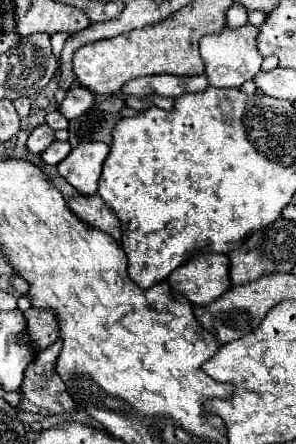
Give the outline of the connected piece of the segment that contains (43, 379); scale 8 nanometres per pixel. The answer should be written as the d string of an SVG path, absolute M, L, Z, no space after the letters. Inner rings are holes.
M61 340L47 346L43 352L35 354L33 362L25 370L25 380L21 386L23 398L19 406L25 412L53 416L63 412L75 412L75 402L67 394L63 380L55 372L55 362L61 352Z

